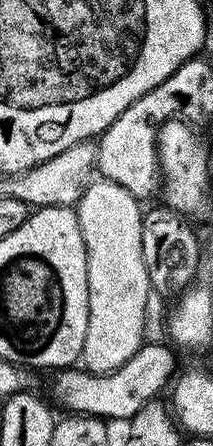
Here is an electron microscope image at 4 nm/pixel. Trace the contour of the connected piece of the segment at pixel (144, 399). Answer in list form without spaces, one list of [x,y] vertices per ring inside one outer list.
[[[142,344],[139,350],[126,361],[116,364],[115,368],[104,372],[103,376],[91,375],[80,367],[58,370],[52,377],[51,391],[54,397],[67,409],[77,415],[98,416],[112,422],[130,422],[148,403],[160,396],[159,392],[168,386],[176,376],[175,353],[170,344]]]

